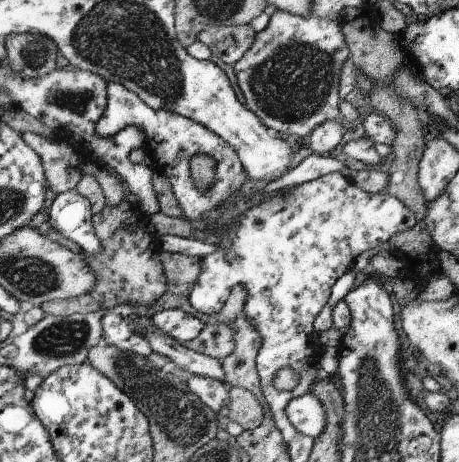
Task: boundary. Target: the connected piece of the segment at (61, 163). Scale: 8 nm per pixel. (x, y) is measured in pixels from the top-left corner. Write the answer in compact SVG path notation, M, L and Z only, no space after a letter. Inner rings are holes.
M32 131L21 134L28 147L40 157L45 173L47 187L54 193L74 191L83 172L80 167L81 154L78 148L71 147L64 139L53 143Z

